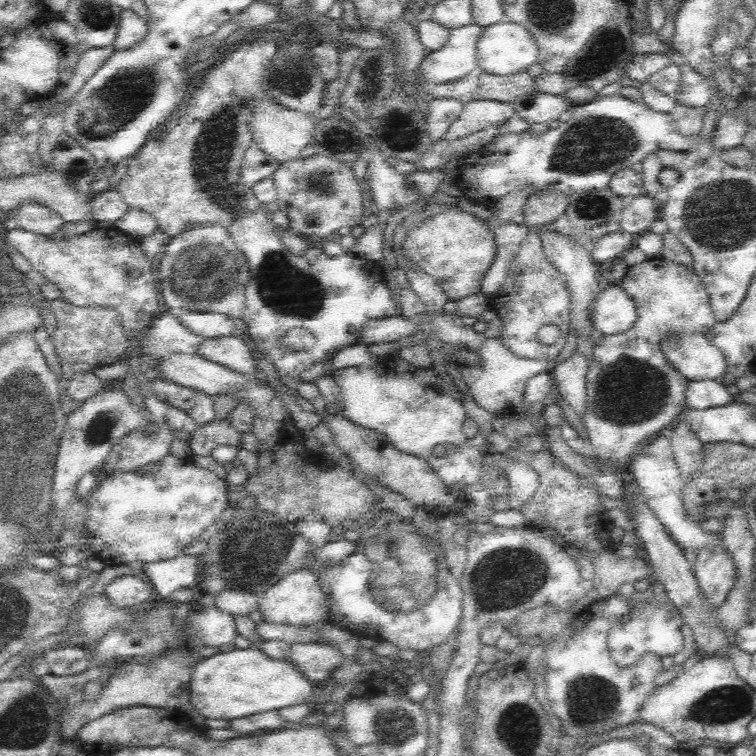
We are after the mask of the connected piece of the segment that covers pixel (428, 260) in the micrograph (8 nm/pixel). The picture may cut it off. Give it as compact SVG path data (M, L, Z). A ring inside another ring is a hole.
M444 210L442 214L426 218L408 232L402 248L414 264L418 264L428 276L434 276L450 302L458 302L480 292L482 282L498 256L496 236L490 226L482 218L462 210Z

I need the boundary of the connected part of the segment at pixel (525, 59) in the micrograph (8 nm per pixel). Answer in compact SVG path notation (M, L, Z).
M504 20L504 22L492 24L488 28L482 28L482 36L478 38L478 44L476 44L476 56L478 56L476 64L484 72L488 72L492 76L510 76L514 72L522 72L528 66L536 64L538 44L526 28L522 28L520 24L512 24L512 22Z

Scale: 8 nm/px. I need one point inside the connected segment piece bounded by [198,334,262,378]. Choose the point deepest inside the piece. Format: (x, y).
(231, 351)

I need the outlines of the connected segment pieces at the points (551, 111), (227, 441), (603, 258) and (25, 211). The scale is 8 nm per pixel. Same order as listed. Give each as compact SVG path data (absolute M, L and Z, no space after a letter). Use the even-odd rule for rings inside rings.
M534 90L532 98L536 98L536 100L516 106L516 114L520 114L520 118L524 118L528 124L536 124L536 122L550 124L552 120L558 120L558 116L564 110L570 110L574 106L574 104L570 104L570 100L564 94L554 96L554 94L544 94L544 92ZM518 108L524 108L524 110L518 110Z
M214 420L210 424L198 426L196 432L192 432L192 438L188 442L190 442L190 448L194 454L208 456L216 446L242 448L240 436L242 436L242 432L232 428L228 420Z
M612 232L602 238L598 238L594 244L590 244L590 252L596 264L616 264L622 260L622 256L632 248L632 234L628 232Z
M22 204L18 210L12 212L12 216L16 218L20 230L42 234L42 236L50 236L54 228L56 228L54 232L58 232L58 228L62 228L64 224L58 212L42 204Z

